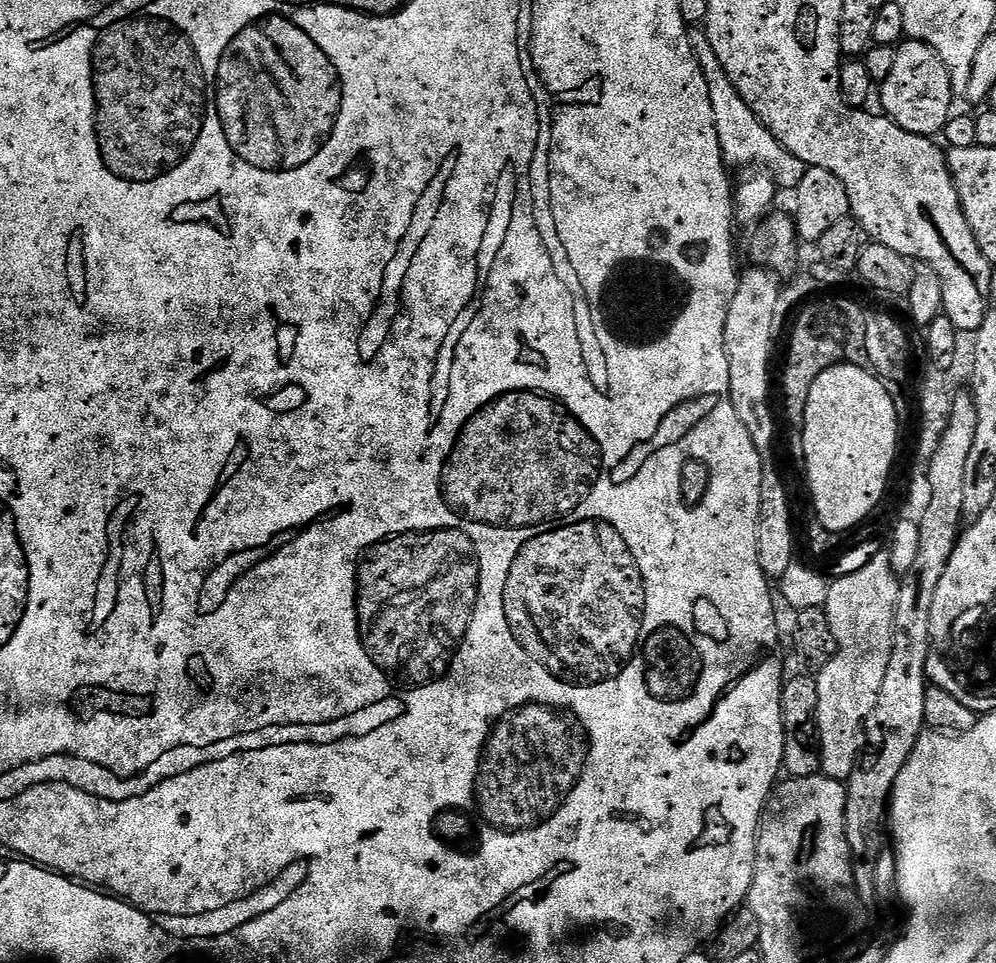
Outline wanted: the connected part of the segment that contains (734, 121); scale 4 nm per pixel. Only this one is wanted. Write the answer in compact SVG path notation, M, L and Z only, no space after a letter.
M693 27L690 35L696 60L706 78L706 90L710 94L710 106L714 110L714 126L718 130L718 142L724 155L725 165L733 169L734 167L747 169L749 166L759 166L774 177L781 189L795 190L798 182L802 182L802 174L806 167L804 163L794 158L794 154L787 152L774 138L774 134L770 134L770 130L762 126L754 110L746 106L738 90L728 81L726 70L722 70L722 62L718 62L718 54L714 54L714 46L710 46L708 34L703 27Z

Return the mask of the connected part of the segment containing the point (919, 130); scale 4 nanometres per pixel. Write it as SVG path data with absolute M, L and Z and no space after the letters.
M905 39L896 48L894 66L888 77L879 85L878 100L879 96L880 104L884 107L881 108L883 115L902 126L902 130L919 136L939 137L953 111L954 97L950 74L942 58L933 48L917 40Z

